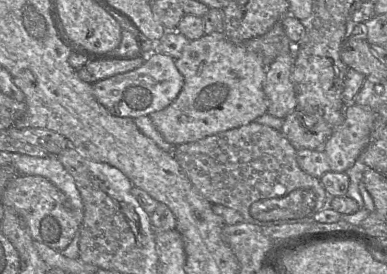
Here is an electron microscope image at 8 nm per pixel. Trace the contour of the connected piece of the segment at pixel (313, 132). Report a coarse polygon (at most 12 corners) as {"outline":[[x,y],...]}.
{"outline":[[299,109],[281,132],[296,150],[322,150],[331,128]]}

